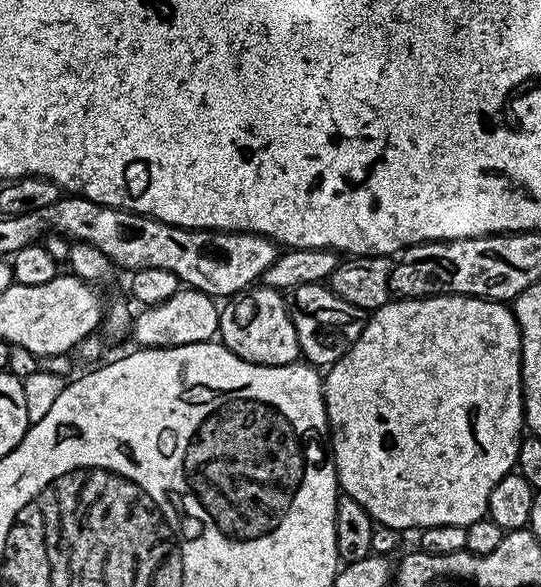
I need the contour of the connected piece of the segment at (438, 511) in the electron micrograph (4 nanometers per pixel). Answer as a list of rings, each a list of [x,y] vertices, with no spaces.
[[[427,296],[424,300],[391,299],[383,308],[373,309],[369,313],[360,338],[356,338],[353,346],[335,364],[331,364],[325,369],[322,393],[324,394],[324,402],[326,403],[326,417],[330,423],[330,443],[328,447],[330,455],[334,458],[334,469],[338,475],[339,489],[345,495],[351,496],[356,502],[360,502],[360,506],[364,506],[364,510],[368,515],[375,522],[383,524],[384,526],[392,526],[399,530],[407,530],[406,528],[421,530],[423,528],[431,528],[432,526],[460,526],[465,529],[472,522],[481,520],[487,515],[490,506],[490,495],[492,494],[492,490],[496,490],[496,482],[500,482],[505,476],[509,476],[515,471],[518,462],[518,451],[524,439],[524,413],[522,410],[522,339],[520,338],[520,330],[518,329],[518,323],[516,322],[514,313],[505,303],[497,300],[481,300],[475,296]]]

